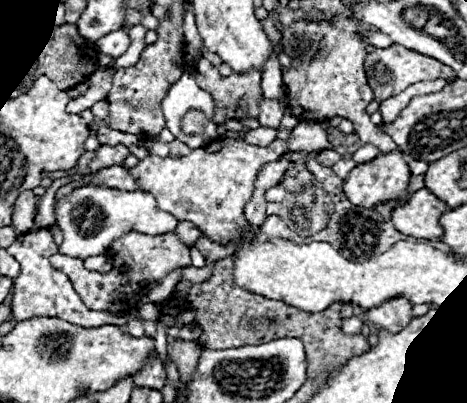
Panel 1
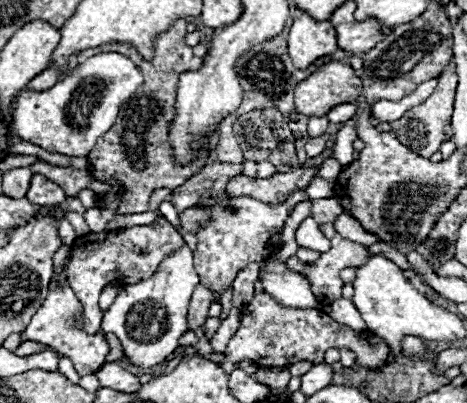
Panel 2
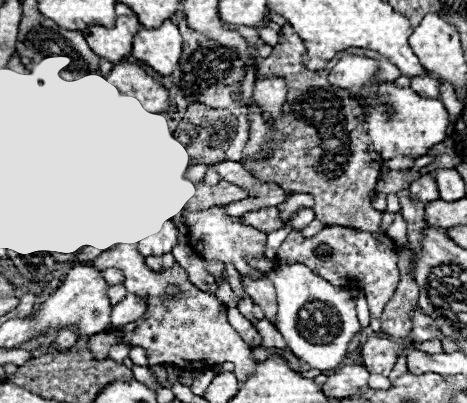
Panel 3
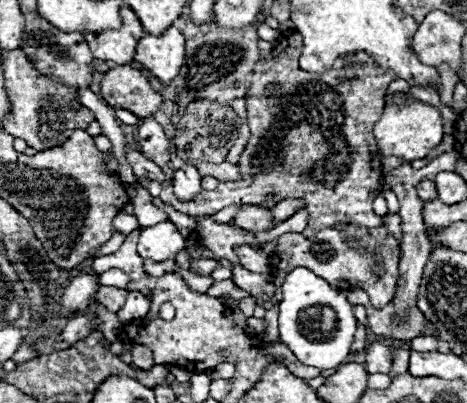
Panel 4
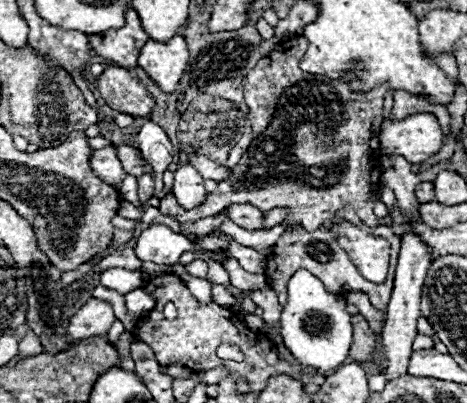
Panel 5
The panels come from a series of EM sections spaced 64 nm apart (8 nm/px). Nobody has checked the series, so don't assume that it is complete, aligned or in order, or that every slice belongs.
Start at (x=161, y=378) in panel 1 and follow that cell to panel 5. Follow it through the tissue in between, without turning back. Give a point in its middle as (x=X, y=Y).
(x=426, y=192)

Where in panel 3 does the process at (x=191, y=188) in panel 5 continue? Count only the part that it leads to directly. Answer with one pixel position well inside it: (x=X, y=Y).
(x=195, y=174)

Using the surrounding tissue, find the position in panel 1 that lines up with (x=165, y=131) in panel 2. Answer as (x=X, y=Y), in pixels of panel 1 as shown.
(x=261, y=295)

